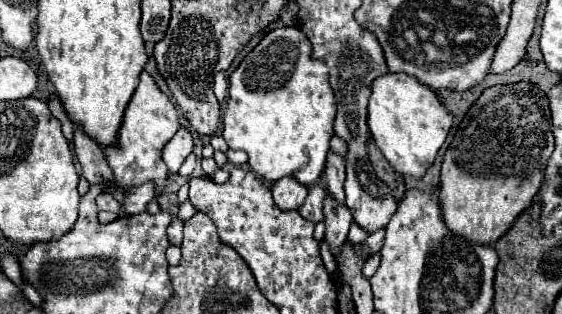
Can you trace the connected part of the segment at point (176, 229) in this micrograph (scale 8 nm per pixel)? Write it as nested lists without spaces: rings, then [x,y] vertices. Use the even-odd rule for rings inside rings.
[[[174,218],[172,220],[172,224],[168,226],[168,240],[170,240],[170,244],[182,244],[182,228],[184,228],[184,224],[178,220],[178,218]]]

